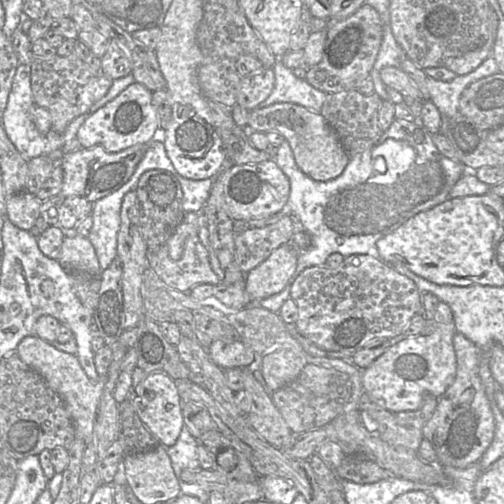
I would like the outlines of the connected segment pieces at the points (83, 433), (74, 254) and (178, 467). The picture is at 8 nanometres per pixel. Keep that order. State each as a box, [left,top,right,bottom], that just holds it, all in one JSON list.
[[16,335,103,443],[57,230,102,276],[166,427,200,479]]

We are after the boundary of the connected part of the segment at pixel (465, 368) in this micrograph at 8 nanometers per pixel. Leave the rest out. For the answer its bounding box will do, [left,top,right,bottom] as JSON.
[423,332,495,468]

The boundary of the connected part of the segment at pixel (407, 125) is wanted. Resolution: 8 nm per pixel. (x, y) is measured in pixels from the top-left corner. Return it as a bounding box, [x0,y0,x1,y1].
[259,118,465,313]

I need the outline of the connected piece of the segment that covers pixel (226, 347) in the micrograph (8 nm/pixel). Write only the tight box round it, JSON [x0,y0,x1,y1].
[207,340,255,370]

